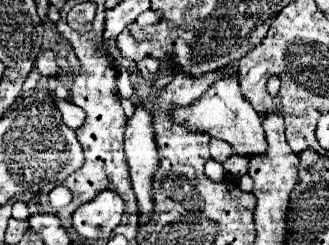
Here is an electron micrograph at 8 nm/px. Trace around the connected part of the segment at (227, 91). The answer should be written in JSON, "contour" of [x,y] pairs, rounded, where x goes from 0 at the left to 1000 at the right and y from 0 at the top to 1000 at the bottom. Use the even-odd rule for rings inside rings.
{"contour":[[[699,269],[681,278],[681,302],[620,376],[620,392],[596,408],[596,424],[578,424],[565,441],[535,441],[523,457],[523,482],[535,498],[559,490],[565,522],[584,539],[632,539],[644,563],[699,580],[717,629],[766,637],[766,629],[809,620],[809,563],[802,563],[790,465],[766,441],[766,424],[754,424],[754,408],[742,408],[729,376],[723,294],[711,294]]]}

